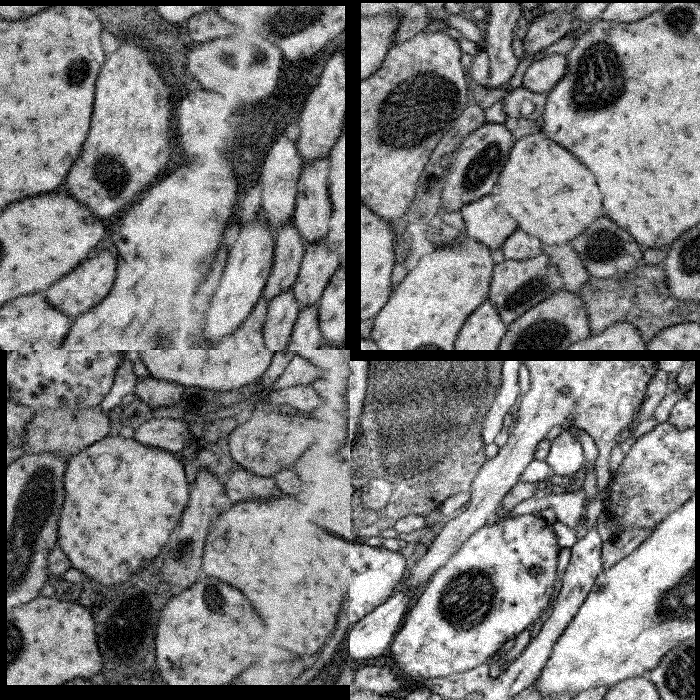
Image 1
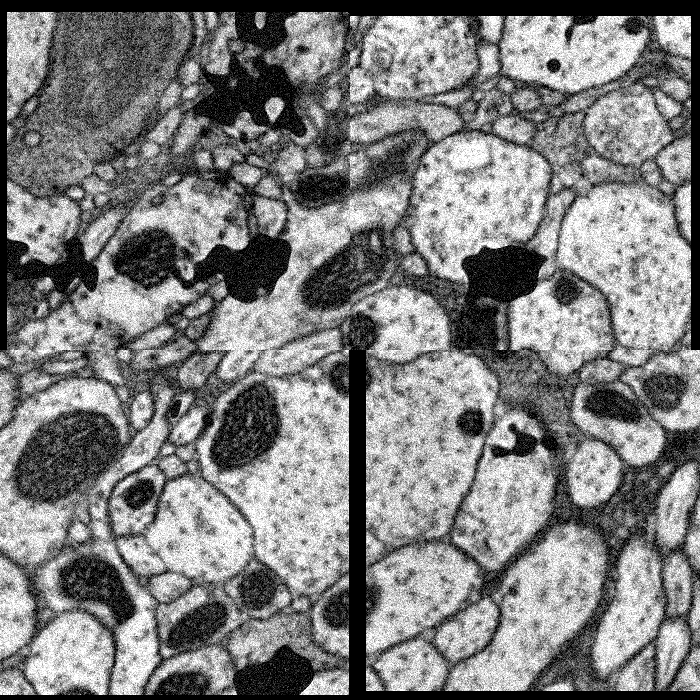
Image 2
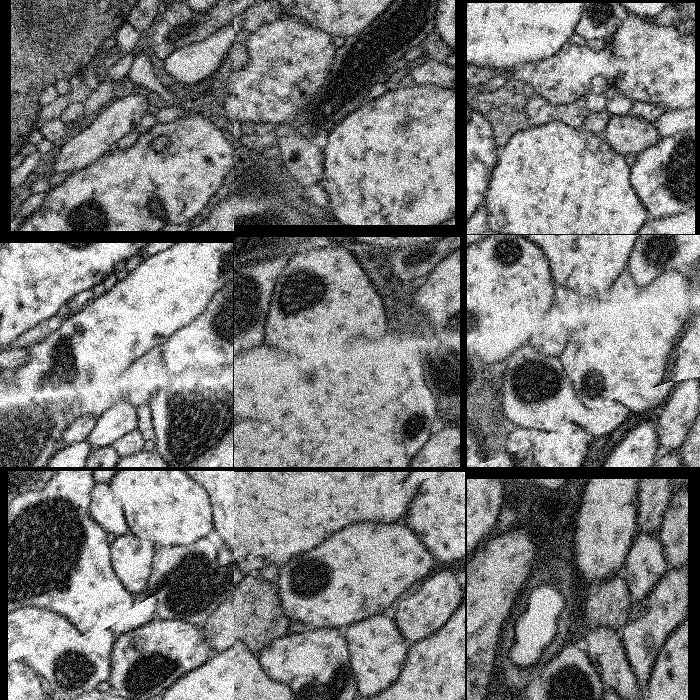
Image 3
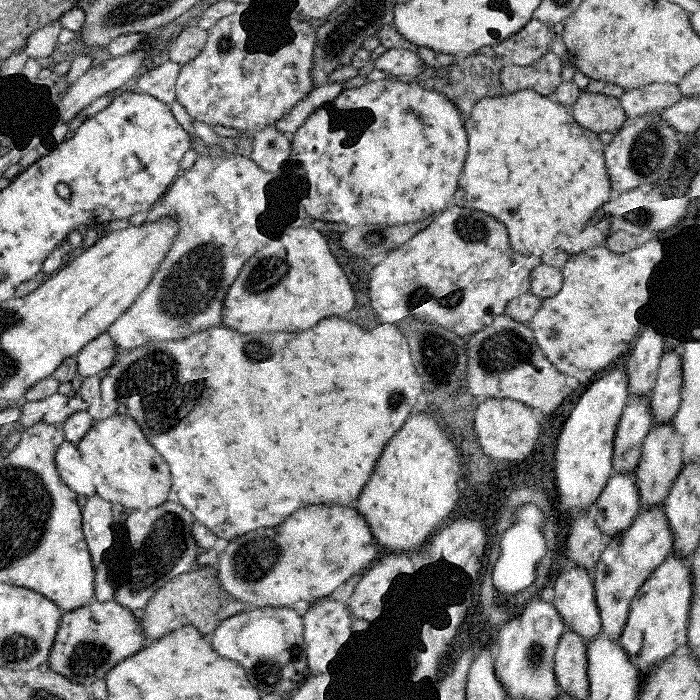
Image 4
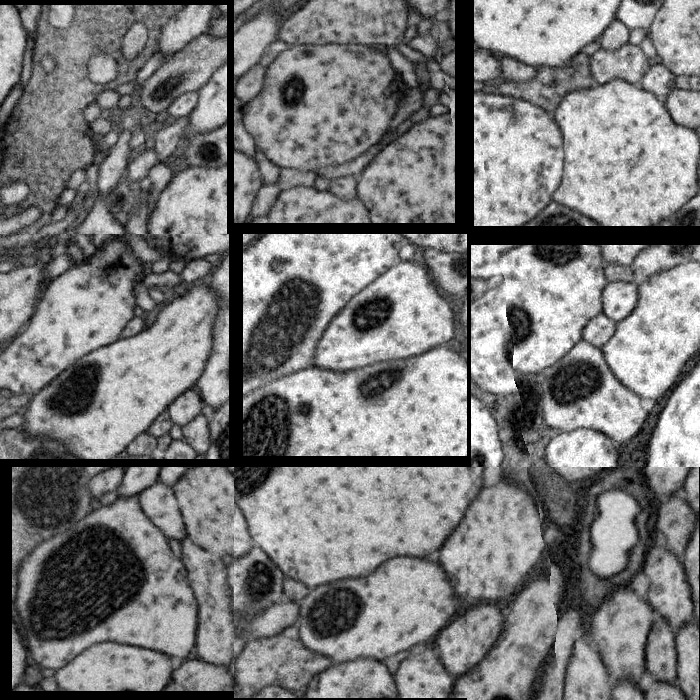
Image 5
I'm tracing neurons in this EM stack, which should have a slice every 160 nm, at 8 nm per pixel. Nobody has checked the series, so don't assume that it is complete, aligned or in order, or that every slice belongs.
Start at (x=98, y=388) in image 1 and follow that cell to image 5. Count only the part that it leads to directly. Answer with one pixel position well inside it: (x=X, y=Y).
(x=358, y=10)

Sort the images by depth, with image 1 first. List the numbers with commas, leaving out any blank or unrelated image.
1, 2, 3, 4, 5

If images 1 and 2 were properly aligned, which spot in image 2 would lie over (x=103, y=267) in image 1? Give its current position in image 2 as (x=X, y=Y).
(x=487, y=608)

